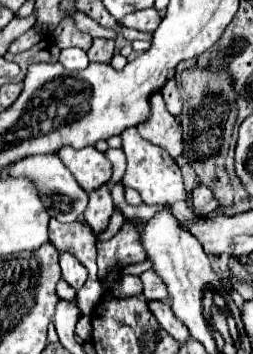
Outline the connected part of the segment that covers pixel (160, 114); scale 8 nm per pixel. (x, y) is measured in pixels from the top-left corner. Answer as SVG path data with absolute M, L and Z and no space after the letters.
M160 93L152 95L150 107L152 107L152 117L138 127L138 133L146 141L166 149L174 159L180 157L184 153L184 139L182 139L182 127L178 119L168 113Z

